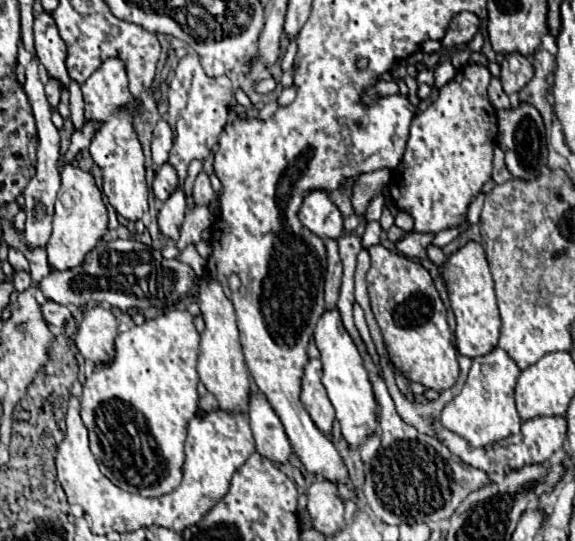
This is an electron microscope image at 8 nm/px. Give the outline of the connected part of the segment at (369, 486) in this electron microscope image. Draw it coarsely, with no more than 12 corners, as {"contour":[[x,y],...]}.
{"contour":[[339,239],[337,309],[381,407],[363,493],[387,525],[449,519],[489,485],[395,411],[353,325],[361,239]]}

